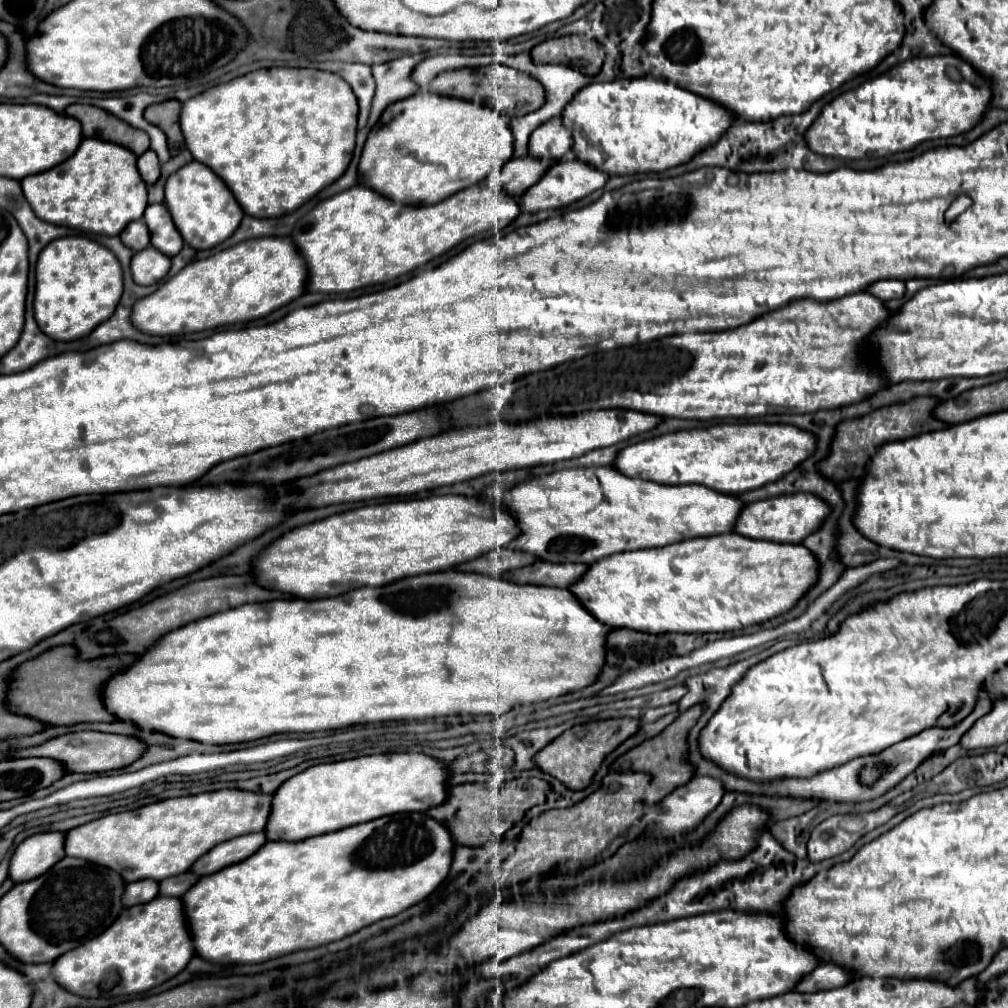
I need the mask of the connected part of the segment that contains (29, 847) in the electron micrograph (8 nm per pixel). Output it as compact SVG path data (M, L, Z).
M65 832L33 834L23 840L11 858L9 878L13 882L25 882L45 874L53 864L63 860L63 840Z

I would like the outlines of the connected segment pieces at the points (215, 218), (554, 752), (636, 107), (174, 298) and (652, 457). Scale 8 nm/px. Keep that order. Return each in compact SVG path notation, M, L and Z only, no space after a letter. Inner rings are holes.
M197 160L189 162L187 166L179 168L175 174L169 176L165 184L165 204L179 228L185 244L193 246L195 250L209 250L223 240L227 240L239 226L243 218L243 210L239 208L233 192L207 168Z
M611 718L611 720L597 720L597 722L587 722L573 726L571 730L563 732L559 738L555 738L551 744L547 744L537 756L535 764L561 780L567 788L571 790L583 790L591 784L593 776L601 768L605 756L613 752L619 744L623 744L627 738L631 738L639 728L643 720L641 718Z
M651 74L643 78L593 82L563 110L563 118L571 126L571 154L595 168L603 168L611 176L665 172L687 164L695 152L711 148L735 122L731 120L731 112L723 112L719 104L711 104L711 100L703 100Z
M289 236L251 238L187 264L151 296L137 300L131 318L135 326L153 336L179 336L227 324L245 324L299 298L307 290L303 284L307 284L307 268L303 268L303 260L299 260Z
M715 424L709 428L677 430L623 448L613 466L625 476L667 486L701 484L721 494L743 494L783 478L815 450L815 436L787 424Z

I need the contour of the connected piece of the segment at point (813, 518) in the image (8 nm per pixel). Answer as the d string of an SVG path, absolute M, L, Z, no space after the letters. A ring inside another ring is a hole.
M787 494L787 496L777 496L777 498L745 504L743 512L739 512L739 520L735 520L733 530L753 540L799 544L805 536L815 532L819 524L823 524L827 514L829 514L829 506L813 494Z

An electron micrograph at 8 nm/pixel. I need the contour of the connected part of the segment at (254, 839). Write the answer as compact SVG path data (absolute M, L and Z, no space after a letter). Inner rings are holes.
M253 832L247 836L239 836L233 840L227 840L219 846L215 846L211 852L207 852L205 856L201 856L195 864L193 864L193 872L199 876L217 872L229 864L237 864L241 860L245 860L247 856L255 854L263 844L267 842L265 832Z

